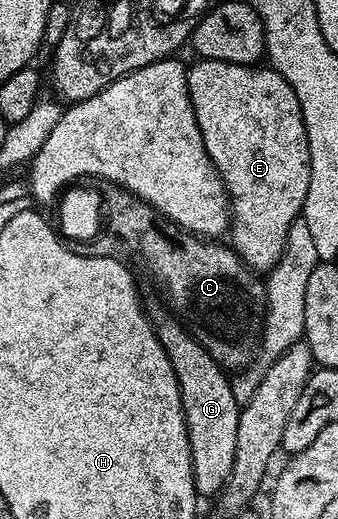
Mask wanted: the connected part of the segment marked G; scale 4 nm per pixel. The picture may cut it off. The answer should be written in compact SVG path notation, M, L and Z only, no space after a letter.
M170 321L158 323L155 331L171 362L172 370L175 371L176 381L179 382L196 492L203 498L211 495L214 497L225 487L234 466L240 403L233 394L232 381L224 369L203 350L183 324Z

